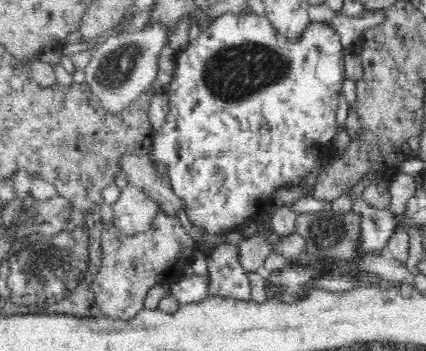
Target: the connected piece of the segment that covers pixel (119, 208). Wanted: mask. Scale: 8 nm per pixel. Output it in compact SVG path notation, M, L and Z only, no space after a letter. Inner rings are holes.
M130 183L120 188L113 211L114 226L128 236L148 231L152 220L162 212L160 203L152 195L148 195L140 185Z

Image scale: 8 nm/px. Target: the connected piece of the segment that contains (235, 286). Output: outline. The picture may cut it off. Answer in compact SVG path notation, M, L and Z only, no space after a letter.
M238 230L227 232L226 240L207 256L208 296L231 297L249 301L250 280L240 261L240 244L245 234Z

